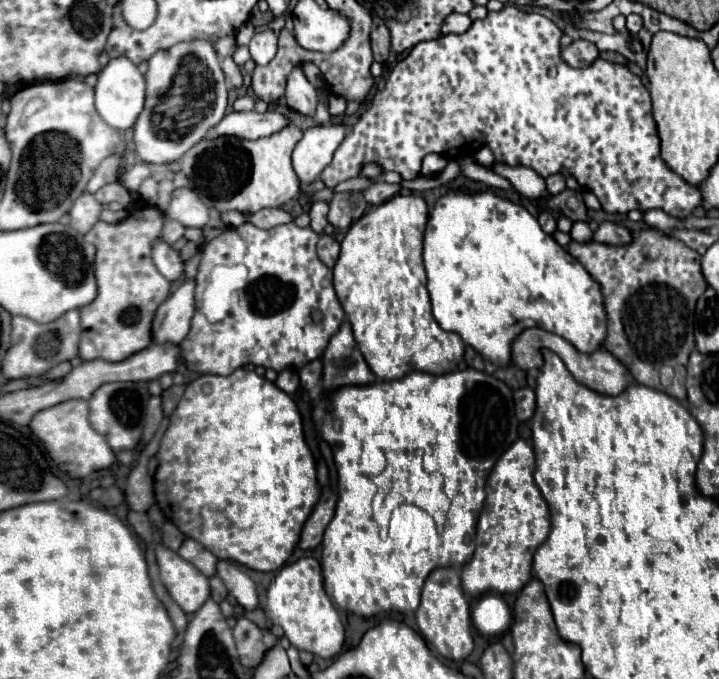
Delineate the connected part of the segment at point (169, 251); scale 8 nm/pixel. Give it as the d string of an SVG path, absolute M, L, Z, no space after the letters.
M159 240L153 246L153 262L155 262L157 270L171 282L175 282L183 276L185 260L181 256L181 250L175 250L171 244L167 244L163 240Z

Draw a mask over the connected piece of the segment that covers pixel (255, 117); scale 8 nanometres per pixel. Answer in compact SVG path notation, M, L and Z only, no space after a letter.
M267 110L265 114L259 112L231 112L227 114L217 128L211 130L215 136L237 136L245 140L257 140L271 136L279 130L283 130L289 124L289 120L279 114L277 110Z

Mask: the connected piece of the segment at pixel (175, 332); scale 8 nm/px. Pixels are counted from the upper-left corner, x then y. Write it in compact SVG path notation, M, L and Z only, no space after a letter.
M183 280L181 286L159 306L153 320L153 342L181 342L191 328L195 314L195 280Z

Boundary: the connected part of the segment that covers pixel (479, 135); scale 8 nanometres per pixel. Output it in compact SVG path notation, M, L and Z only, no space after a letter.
M505 6L499 12L489 12L485 20L475 20L465 34L447 34L447 36L441 36L439 40L429 40L429 42L417 44L409 52L409 56L405 60L401 60L393 68L385 88L373 96L371 106L359 116L359 120L353 126L351 134L347 134L347 138L341 142L341 146L337 148L331 164L321 172L323 184L327 188L335 188L339 182L345 182L349 178L359 176L365 164L377 164L377 166L381 166L383 172L397 172L397 174L401 174L403 180L413 180L413 178L419 176L421 160L427 154L431 154L431 152L441 154L445 158L449 158L449 160L459 160L459 158L475 156L475 152L481 146L489 146L491 152L495 154L495 160L501 162L501 164L507 164L507 166L527 166L527 168L535 170L543 178L547 178L551 174L557 174L557 172L563 174L563 176L573 176L579 182L581 188L593 192L599 198L599 202L601 202L605 212L627 214L629 210L647 212L647 210L659 208L659 210L667 212L673 218L689 218L693 214L693 210L703 204L703 196L701 196L701 192L695 186L687 184L677 174L673 174L665 166L665 162L661 160L661 156L659 156L659 136L657 136L655 120L651 116L651 98L649 98L649 92L643 86L641 78L631 74L627 66L613 64L613 62L607 62L607 60L601 60L601 58L597 58L587 68L571 68L559 56L559 50L561 50L559 38L561 38L561 28L557 28L549 18L545 18L541 14L535 14L535 12L527 14L527 12L519 10L517 6Z

